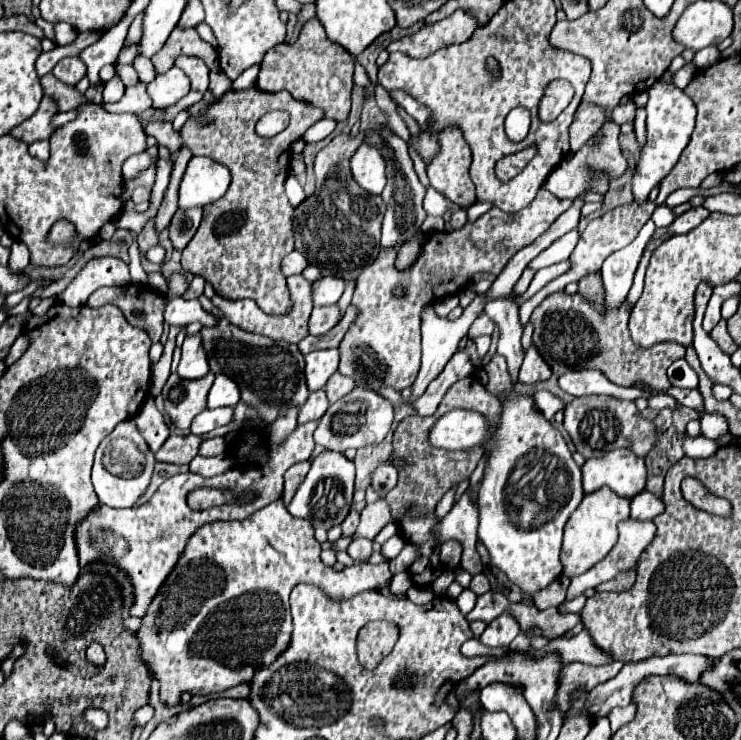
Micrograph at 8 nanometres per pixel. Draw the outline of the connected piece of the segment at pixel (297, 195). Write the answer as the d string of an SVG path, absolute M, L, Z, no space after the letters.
M290 174L290 176L286 178L286 182L284 182L284 190L286 190L286 196L288 196L288 200L290 200L292 206L300 204L300 200L304 200L304 196L306 196L306 192L304 192L302 186L298 184L296 176L292 176L292 174Z

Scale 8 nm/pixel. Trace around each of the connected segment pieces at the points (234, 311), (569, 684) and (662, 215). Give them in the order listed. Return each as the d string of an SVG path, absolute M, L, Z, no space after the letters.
M300 274L296 276L288 276L286 278L288 282L288 292L290 292L290 302L292 302L292 308L290 312L286 314L266 314L264 310L260 310L260 306L254 302L254 300L230 300L230 298L224 298L222 294L214 294L212 296L212 304L216 308L220 308L220 312L224 314L224 318L228 318L234 326L238 328L244 328L248 332L254 332L254 334L262 334L262 336L268 336L272 340L284 340L284 342L290 342L290 344L298 344L302 338L308 336L308 316L312 312L312 296L310 296L310 282L304 280Z
M614 660L612 664L606 666L588 666L582 662L572 662L568 664L568 668L564 668L562 672L562 684L560 684L560 692L556 696L560 710L566 712L568 710L568 698L570 698L570 690L574 690L574 686L586 686L586 688L594 688L610 678L614 678L622 668L622 660Z
M656 206L656 210L654 210L654 214L652 214L652 220L654 220L654 224L656 226L668 226L672 220L674 220L676 216L672 214L672 210L668 208L668 206Z

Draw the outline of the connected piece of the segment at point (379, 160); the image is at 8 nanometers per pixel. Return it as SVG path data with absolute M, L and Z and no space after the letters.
M362 144L350 158L350 168L356 184L366 192L380 196L386 184L386 164L376 146Z

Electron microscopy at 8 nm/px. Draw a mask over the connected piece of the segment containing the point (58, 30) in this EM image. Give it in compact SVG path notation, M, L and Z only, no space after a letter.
M66 22L56 23L54 33L57 44L60 46L71 44L78 36L78 31Z

